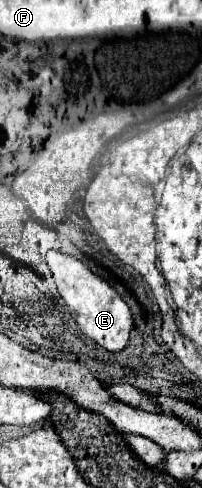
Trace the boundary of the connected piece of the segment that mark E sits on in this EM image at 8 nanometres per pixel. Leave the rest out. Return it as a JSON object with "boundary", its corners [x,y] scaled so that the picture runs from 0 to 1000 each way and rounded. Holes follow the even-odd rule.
{"boundary":[[[233,514],[223,535],[243,535],[243,547],[203,547],[183,559],[223,576],[272,580],[292,605],[312,609],[332,633],[351,637],[351,650],[371,654],[371,662],[411,678],[411,686],[431,695],[450,695],[460,703],[480,703],[490,711],[510,711],[520,719],[579,723],[579,719],[619,715],[639,686],[649,686],[649,670],[658,670],[658,645],[649,645],[639,625],[599,613],[599,605],[520,572],[470,564],[411,535],[391,535],[351,523],[312,523],[312,518],[272,523],[272,514]],[[272,535],[312,539],[312,547],[272,547]]]}

